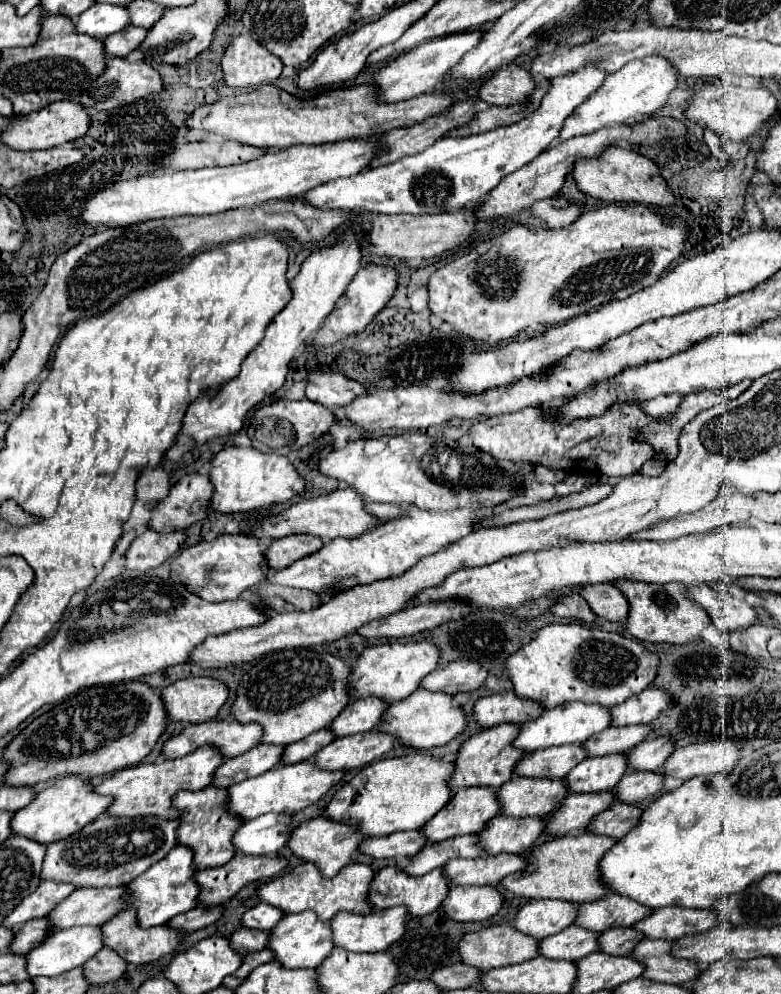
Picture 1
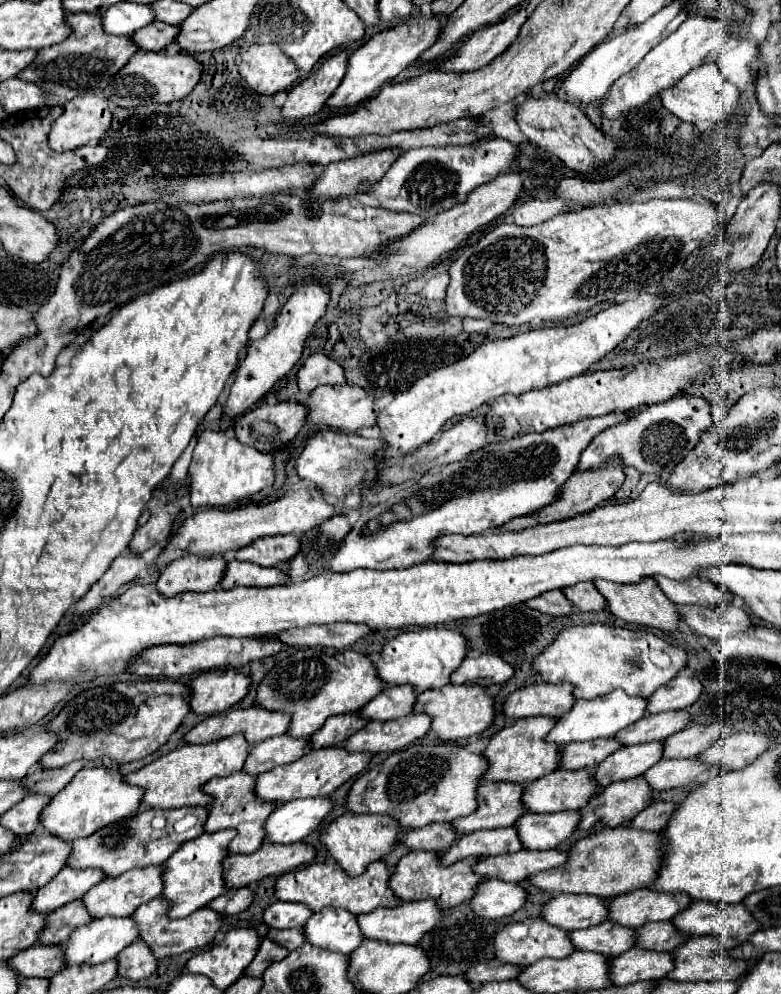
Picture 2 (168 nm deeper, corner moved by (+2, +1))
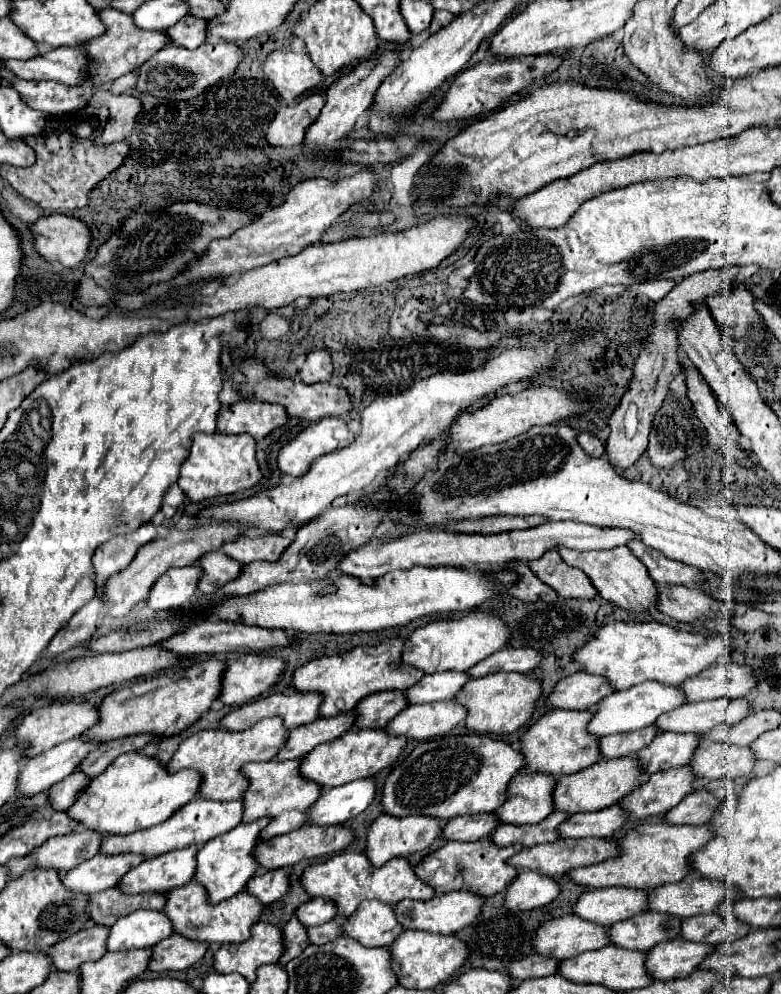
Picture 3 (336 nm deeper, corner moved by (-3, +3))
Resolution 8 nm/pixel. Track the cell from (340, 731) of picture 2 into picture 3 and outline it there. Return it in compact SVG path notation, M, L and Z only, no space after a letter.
M379 691L357 705L355 727L385 727L395 715L399 715L409 703L405 703L405 691Z

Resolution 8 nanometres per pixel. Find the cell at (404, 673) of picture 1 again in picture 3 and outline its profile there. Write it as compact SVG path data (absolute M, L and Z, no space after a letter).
M471 611L461 617L437 619L413 631L413 635L405 643L403 661L411 667L419 667L425 673L439 671L469 671L473 665L503 649L509 641L509 627L505 621L493 613Z

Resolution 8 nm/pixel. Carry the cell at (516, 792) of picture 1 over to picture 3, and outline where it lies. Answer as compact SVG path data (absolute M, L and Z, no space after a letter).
M619 757L619 759L601 759L599 763L573 773L563 775L555 787L555 809L567 813L585 813L585 811L601 811L609 805L615 805L625 795L635 791L645 781L645 773L641 763L635 757Z

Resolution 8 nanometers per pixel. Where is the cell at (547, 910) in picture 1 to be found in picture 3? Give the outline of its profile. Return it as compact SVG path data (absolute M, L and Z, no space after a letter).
M603 887L603 889L587 889L573 907L573 913L599 923L613 925L623 919L631 919L637 913L647 911L649 891L633 889L633 887Z

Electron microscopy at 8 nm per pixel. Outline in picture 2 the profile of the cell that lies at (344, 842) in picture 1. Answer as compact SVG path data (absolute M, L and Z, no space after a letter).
M346 813L332 823L328 823L324 829L320 829L320 845L328 851L328 855L336 861L336 865L342 867L342 871L348 877L358 877L364 873L366 865L372 861L378 861L382 855L386 855L396 843L398 833L402 831L400 825L390 815L356 815Z

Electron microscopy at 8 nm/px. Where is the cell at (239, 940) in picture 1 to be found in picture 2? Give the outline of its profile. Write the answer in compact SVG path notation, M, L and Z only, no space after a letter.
M270 929L266 935L270 941L276 941L278 945L286 947L288 951L300 947L304 943L302 929Z

